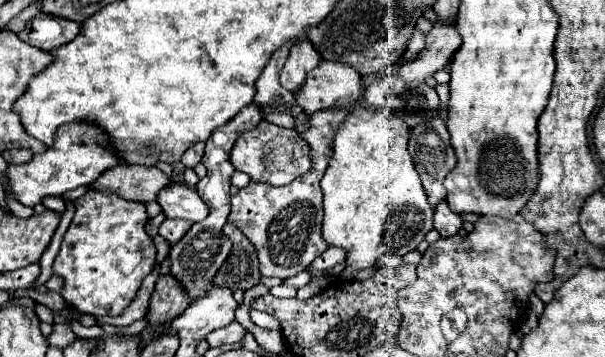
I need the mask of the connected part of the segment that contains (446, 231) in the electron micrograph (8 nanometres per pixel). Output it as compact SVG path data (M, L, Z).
M442 200L436 208L434 208L434 228L440 232L442 238L454 236L460 228L462 228L462 216L458 216L456 212L452 212L446 204L446 200Z

